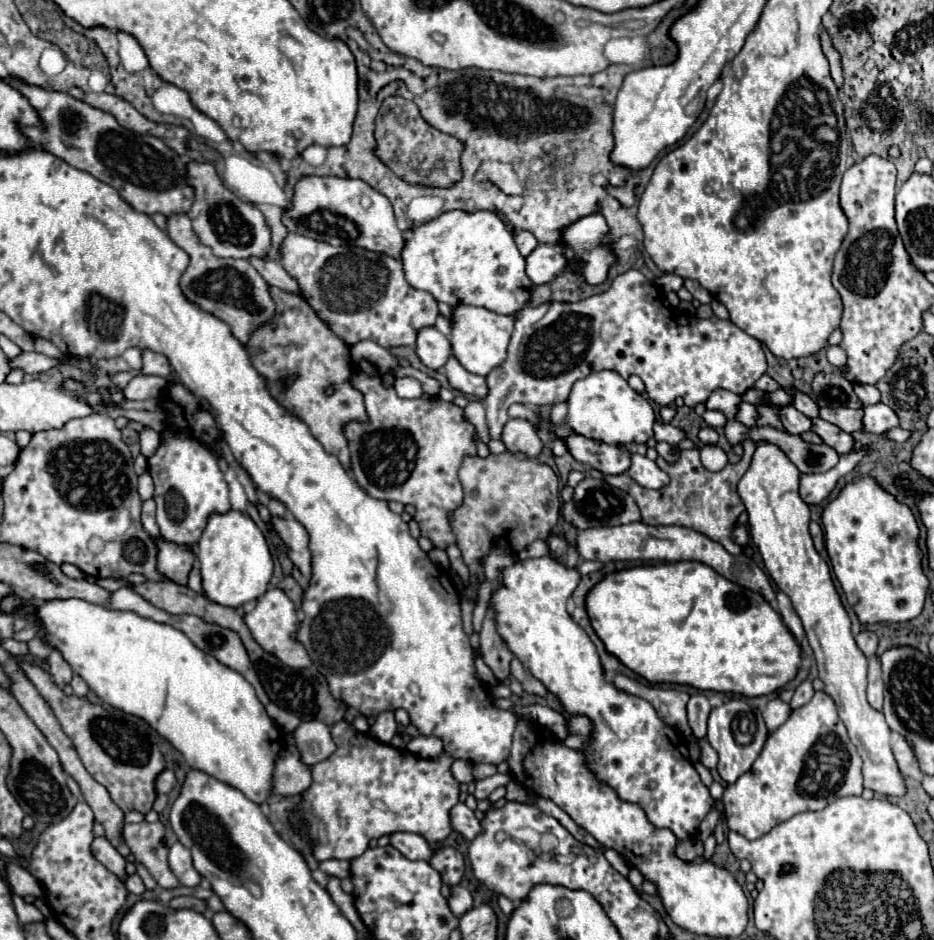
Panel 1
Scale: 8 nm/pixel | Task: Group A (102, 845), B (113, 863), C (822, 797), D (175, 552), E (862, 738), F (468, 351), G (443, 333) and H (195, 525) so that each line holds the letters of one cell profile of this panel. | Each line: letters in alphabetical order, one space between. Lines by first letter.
A B
C
D
E
F
G
H

